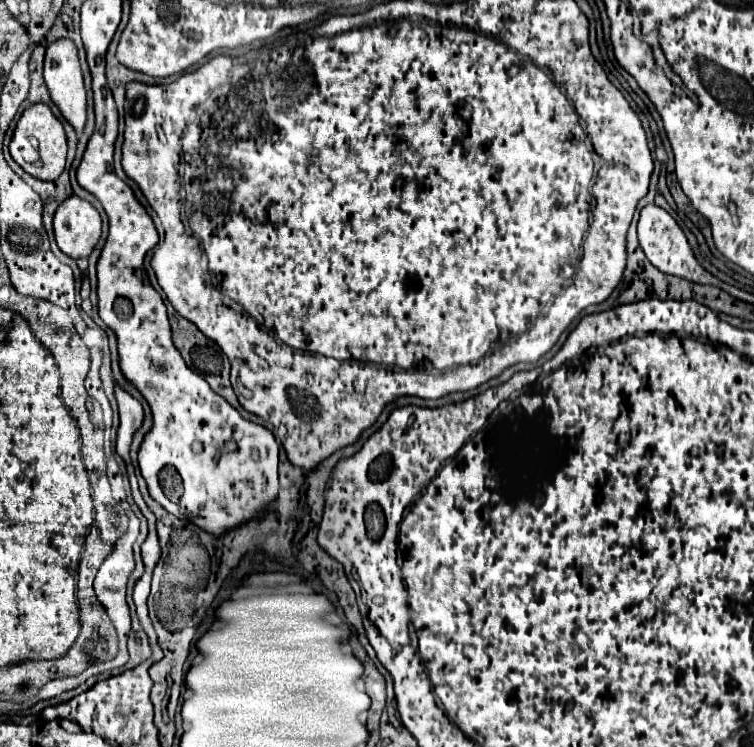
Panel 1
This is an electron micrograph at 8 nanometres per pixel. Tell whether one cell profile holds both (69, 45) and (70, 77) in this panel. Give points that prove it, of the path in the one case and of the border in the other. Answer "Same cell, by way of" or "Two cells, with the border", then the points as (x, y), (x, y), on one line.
Same cell, by way of (64, 61)

